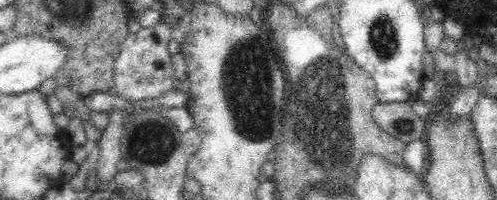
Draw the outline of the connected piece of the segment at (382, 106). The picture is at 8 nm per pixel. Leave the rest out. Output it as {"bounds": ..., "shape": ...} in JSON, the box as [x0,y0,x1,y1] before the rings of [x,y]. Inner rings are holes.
{"bounds":[371,102,426,143],"shape":[[[377,102],[371,108],[371,117],[381,130],[405,143],[423,140],[426,135],[426,119],[417,116],[406,102]]]}

